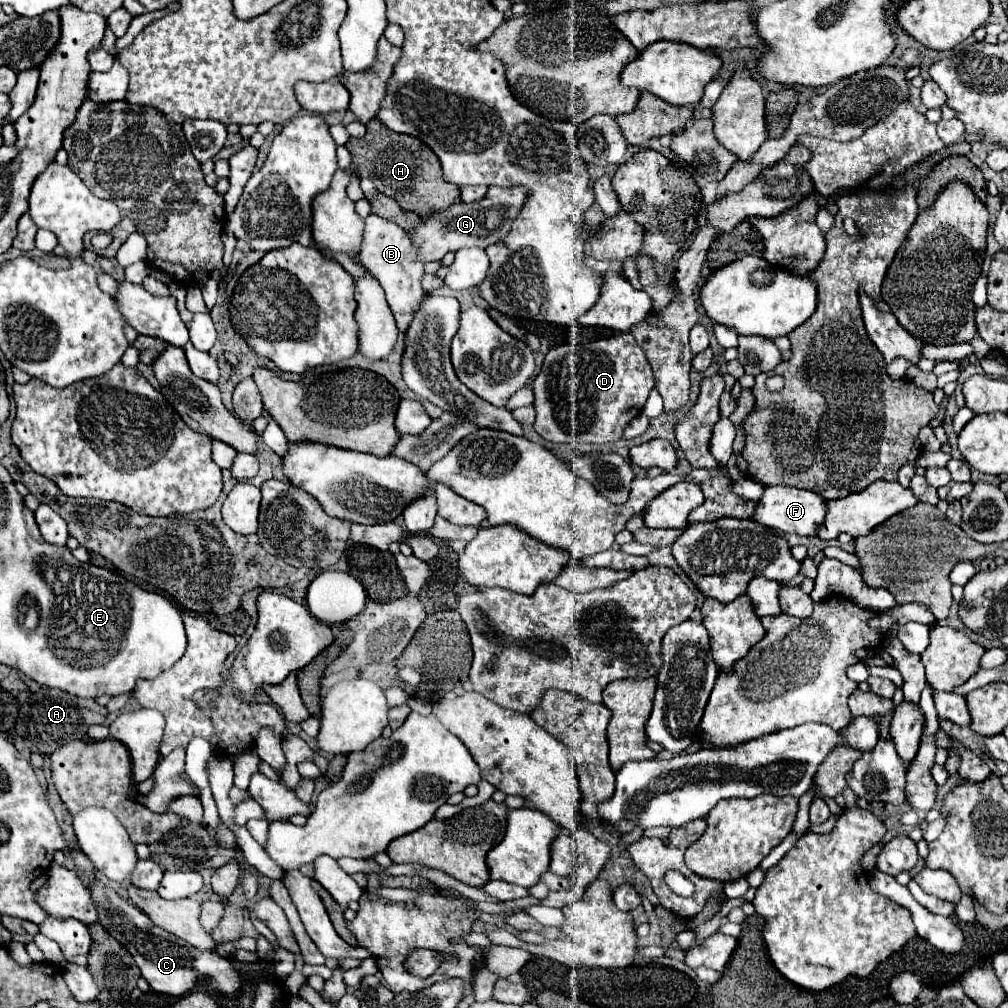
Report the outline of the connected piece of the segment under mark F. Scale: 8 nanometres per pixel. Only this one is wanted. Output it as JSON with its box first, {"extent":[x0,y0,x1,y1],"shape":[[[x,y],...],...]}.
{"extent":[754,486,826,536],"shape":[[[770,486],[764,490],[762,498],[758,498],[758,508],[754,510],[754,520],[762,526],[768,526],[778,532],[800,534],[800,536],[814,536],[816,528],[822,524],[826,516],[826,500],[820,494],[802,488],[790,486]]]}

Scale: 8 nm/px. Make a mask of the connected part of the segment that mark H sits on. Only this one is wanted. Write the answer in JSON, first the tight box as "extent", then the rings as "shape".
{"extent":[346,118,486,214],"shape":[[[372,118],[366,124],[366,136],[362,140],[350,138],[346,142],[348,152],[352,154],[352,164],[360,178],[370,178],[374,186],[394,198],[400,208],[412,210],[416,214],[428,214],[432,210],[446,210],[452,204],[478,202],[486,194],[486,186],[454,186],[442,178],[442,168],[436,154],[418,138],[396,134],[388,130],[378,118]]]}

